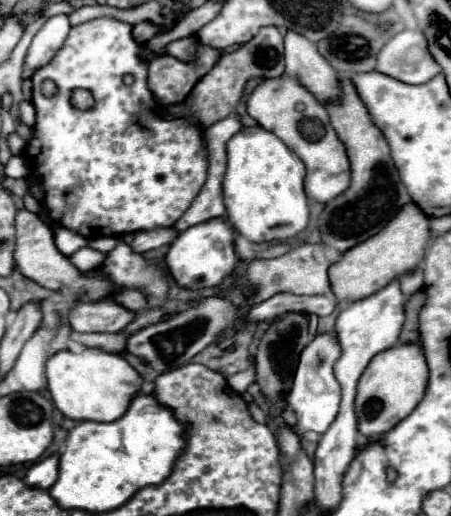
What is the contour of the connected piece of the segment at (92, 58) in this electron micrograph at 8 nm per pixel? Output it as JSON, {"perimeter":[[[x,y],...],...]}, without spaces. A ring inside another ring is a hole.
{"perimeter":[[[101,16],[101,18],[95,18],[91,22],[85,22],[81,26],[73,26],[71,28],[71,34],[69,38],[65,40],[63,48],[57,52],[57,56],[47,64],[43,66],[41,70],[37,70],[37,74],[33,76],[33,106],[35,106],[35,124],[33,124],[33,132],[31,132],[31,140],[27,142],[25,150],[21,152],[27,168],[29,168],[29,174],[31,178],[35,180],[35,186],[41,190],[41,208],[51,216],[53,222],[57,222],[59,226],[63,228],[69,228],[81,236],[85,236],[87,240],[91,238],[99,238],[99,236],[121,236],[121,234],[135,234],[135,232],[141,232],[141,230],[153,230],[153,228],[159,228],[159,226],[173,226],[181,214],[189,208],[189,204],[193,202],[193,198],[199,194],[205,178],[207,178],[207,146],[205,146],[205,138],[203,138],[203,130],[201,126],[197,126],[191,118],[183,116],[183,118],[161,118],[161,110],[159,108],[159,102],[155,100],[155,96],[151,94],[149,86],[147,86],[147,68],[149,68],[149,62],[143,60],[143,50],[145,46],[135,42],[133,38],[133,24],[129,22],[121,22],[121,20],[115,20],[111,16]],[[125,74],[131,74],[135,78],[135,82],[131,86],[125,86],[123,84],[123,76]],[[43,80],[53,80],[57,84],[57,92],[47,98],[41,94],[41,84]],[[77,88],[83,88],[83,90],[89,90],[95,98],[95,106],[93,110],[75,110],[75,106],[71,104],[71,94],[73,90]]]}

